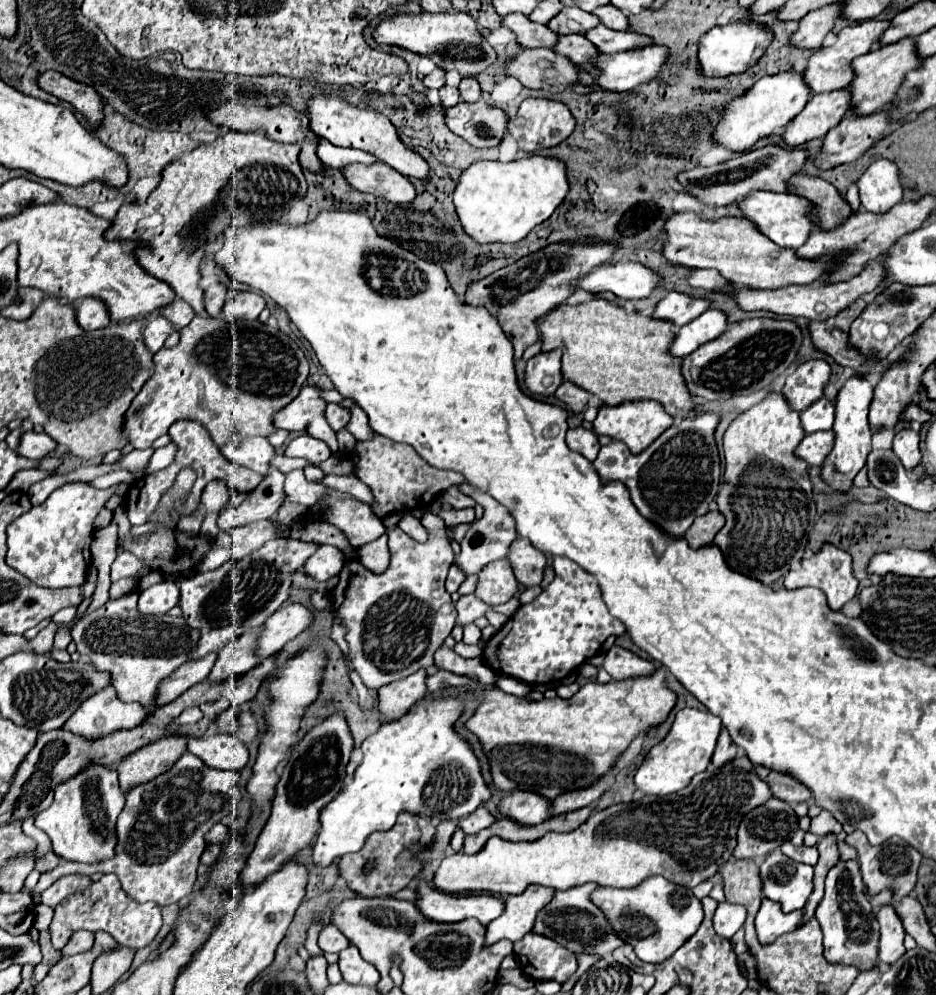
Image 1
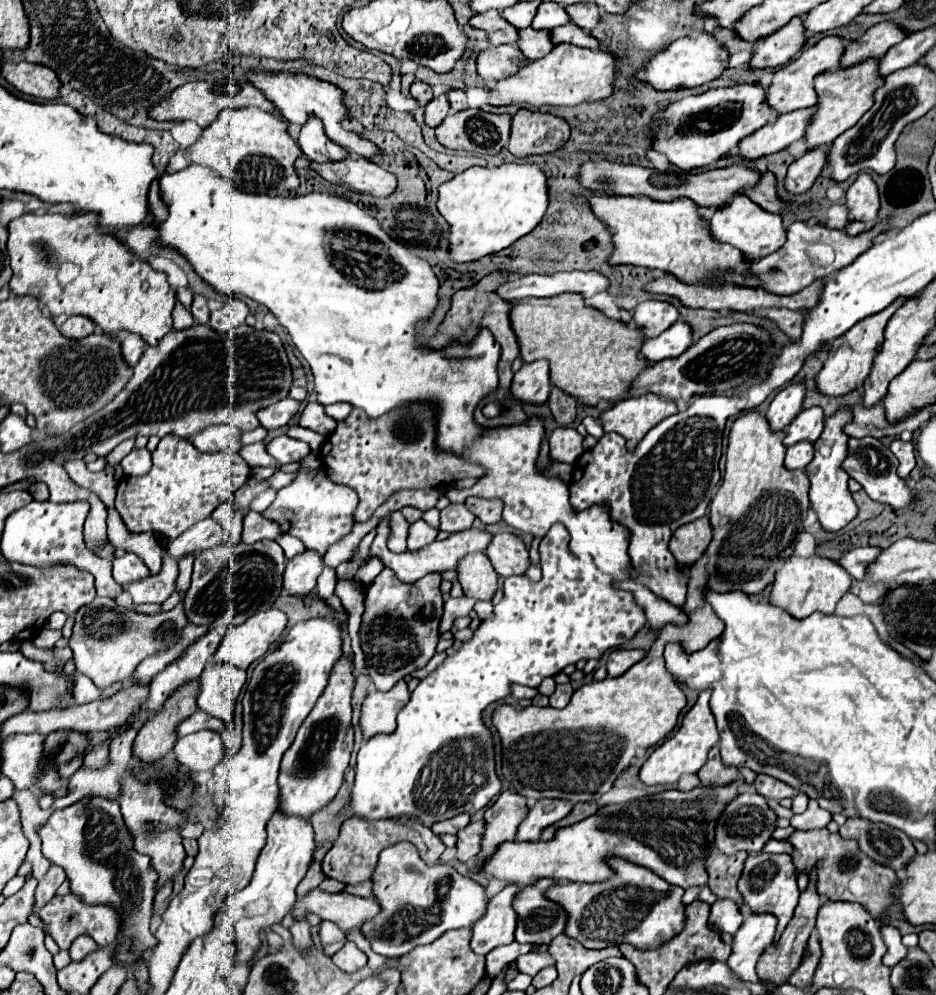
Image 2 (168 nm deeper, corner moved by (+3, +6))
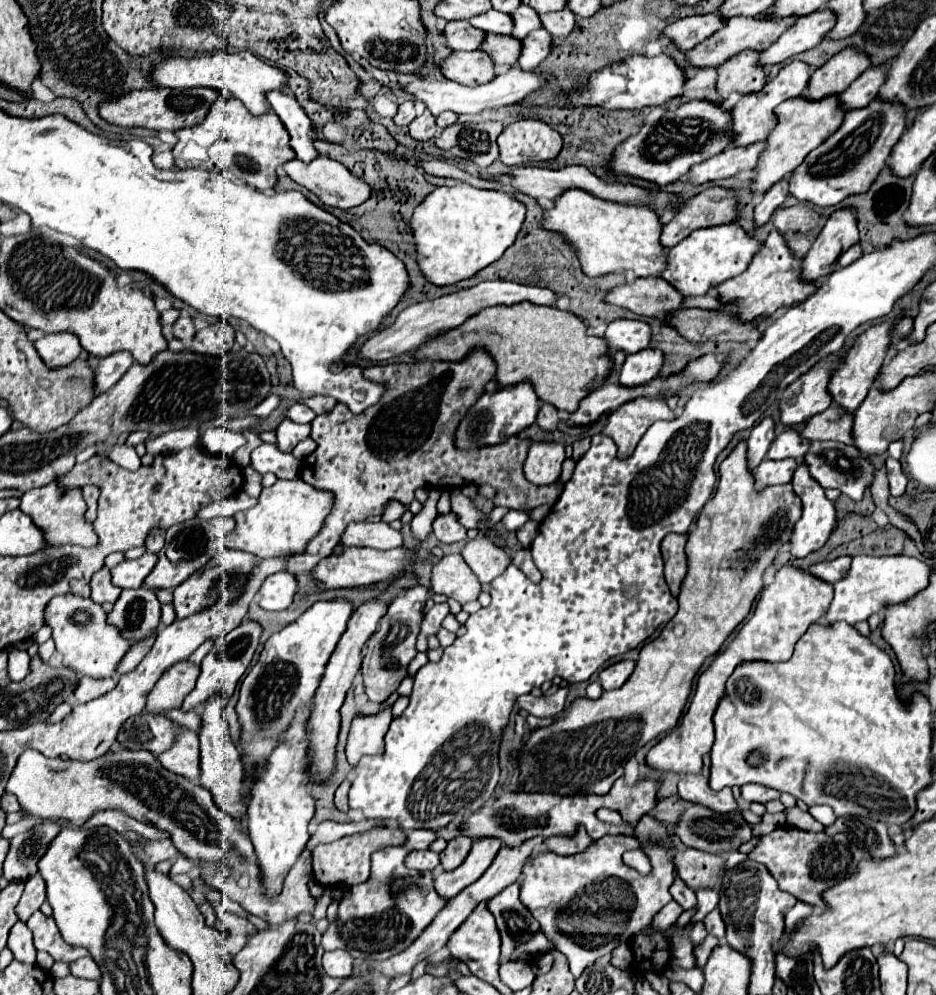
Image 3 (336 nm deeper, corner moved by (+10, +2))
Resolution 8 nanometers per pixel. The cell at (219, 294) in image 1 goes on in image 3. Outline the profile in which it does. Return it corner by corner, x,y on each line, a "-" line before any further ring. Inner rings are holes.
181,314
177,318
177,322
171,326
171,336
173,338
179,338
183,342
191,340
195,336
195,328
193,328
193,320
187,316
187,314

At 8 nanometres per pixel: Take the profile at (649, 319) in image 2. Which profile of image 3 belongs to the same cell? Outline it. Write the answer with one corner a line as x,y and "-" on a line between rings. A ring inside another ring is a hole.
615,320
607,326
603,334
609,354
615,354
617,350
623,350
625,354
641,352
649,346
651,330
641,320

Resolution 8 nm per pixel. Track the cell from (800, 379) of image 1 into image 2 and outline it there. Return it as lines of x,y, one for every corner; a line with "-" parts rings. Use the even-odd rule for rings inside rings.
806,382
786,384
784,388
780,388
766,412
770,426
774,430
786,428
796,418
796,414
802,410
804,398
806,398

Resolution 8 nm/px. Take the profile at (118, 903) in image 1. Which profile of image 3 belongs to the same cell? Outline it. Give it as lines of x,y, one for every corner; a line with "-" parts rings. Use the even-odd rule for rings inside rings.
39,910
27,920
27,926
33,932
35,948
51,954
53,960
73,962
73,960
83,958
83,956
89,954
85,948
77,948
77,946
65,944
65,940
61,940
61,934
59,934
59,928
57,928
55,920
53,918
47,918

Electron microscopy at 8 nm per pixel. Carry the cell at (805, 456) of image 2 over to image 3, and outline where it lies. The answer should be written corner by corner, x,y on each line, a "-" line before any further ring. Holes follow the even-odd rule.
793,458
763,460
755,470
755,490
761,492
771,484
789,484
795,468
797,468
797,460

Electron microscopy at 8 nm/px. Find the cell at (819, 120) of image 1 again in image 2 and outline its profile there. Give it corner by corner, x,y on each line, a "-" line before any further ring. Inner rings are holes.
800,108
780,116
774,124
768,124
746,136
738,144
738,154
746,160
756,160
760,156
788,148
792,142
804,136
808,128
808,116
812,116
812,108

